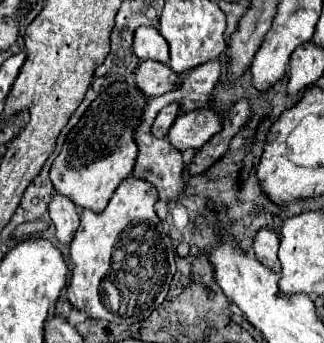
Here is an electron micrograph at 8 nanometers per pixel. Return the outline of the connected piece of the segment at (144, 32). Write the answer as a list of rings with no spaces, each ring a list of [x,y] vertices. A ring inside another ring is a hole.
[[[140,26],[134,34],[134,54],[140,60],[156,60],[168,64],[168,42],[156,28]]]

